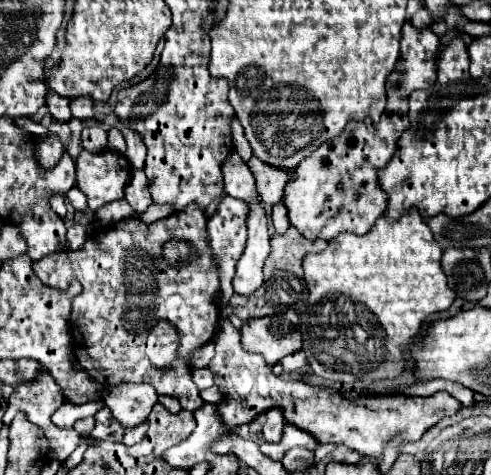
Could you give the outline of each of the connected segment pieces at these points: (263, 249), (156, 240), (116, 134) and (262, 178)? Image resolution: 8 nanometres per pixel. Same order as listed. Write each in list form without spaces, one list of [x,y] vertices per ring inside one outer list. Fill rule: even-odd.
[[[248,204],[248,242],[242,252],[236,274],[234,274],[234,294],[252,296],[264,282],[264,262],[270,252],[270,236],[266,230],[266,212],[262,204]]]
[[[190,204],[182,212],[156,220],[150,226],[144,224],[144,236],[132,230],[130,224],[120,224],[114,230],[92,234],[80,250],[58,252],[58,260],[54,252],[54,256],[44,256],[44,260],[34,262],[36,276],[48,286],[66,290],[72,280],[82,284],[82,292],[72,300],[72,332],[76,358],[94,380],[104,386],[148,382],[158,394],[178,398],[184,410],[194,410],[202,404],[186,360],[190,360],[194,350],[212,340],[220,316],[218,266],[214,264],[214,254],[208,244],[208,228],[204,224],[204,210]],[[134,232],[138,248],[134,244]],[[170,238],[188,240],[198,246],[196,262],[178,270],[168,266],[160,256],[160,248]],[[100,244],[110,244],[110,250],[106,252],[104,248],[102,252]],[[158,318],[172,322],[180,332],[180,358],[172,364],[172,370],[156,370],[144,352],[146,328]]]
[[[112,128],[108,132],[108,149],[124,153],[126,151],[126,141],[125,138],[118,130],[118,128]]]
[[[252,156],[252,160],[248,162],[254,178],[256,178],[256,186],[260,192],[262,202],[266,204],[276,204],[282,200],[282,190],[286,188],[286,178],[290,176],[290,170],[284,168],[270,168],[270,164],[262,164],[262,160],[258,160],[256,156]]]

